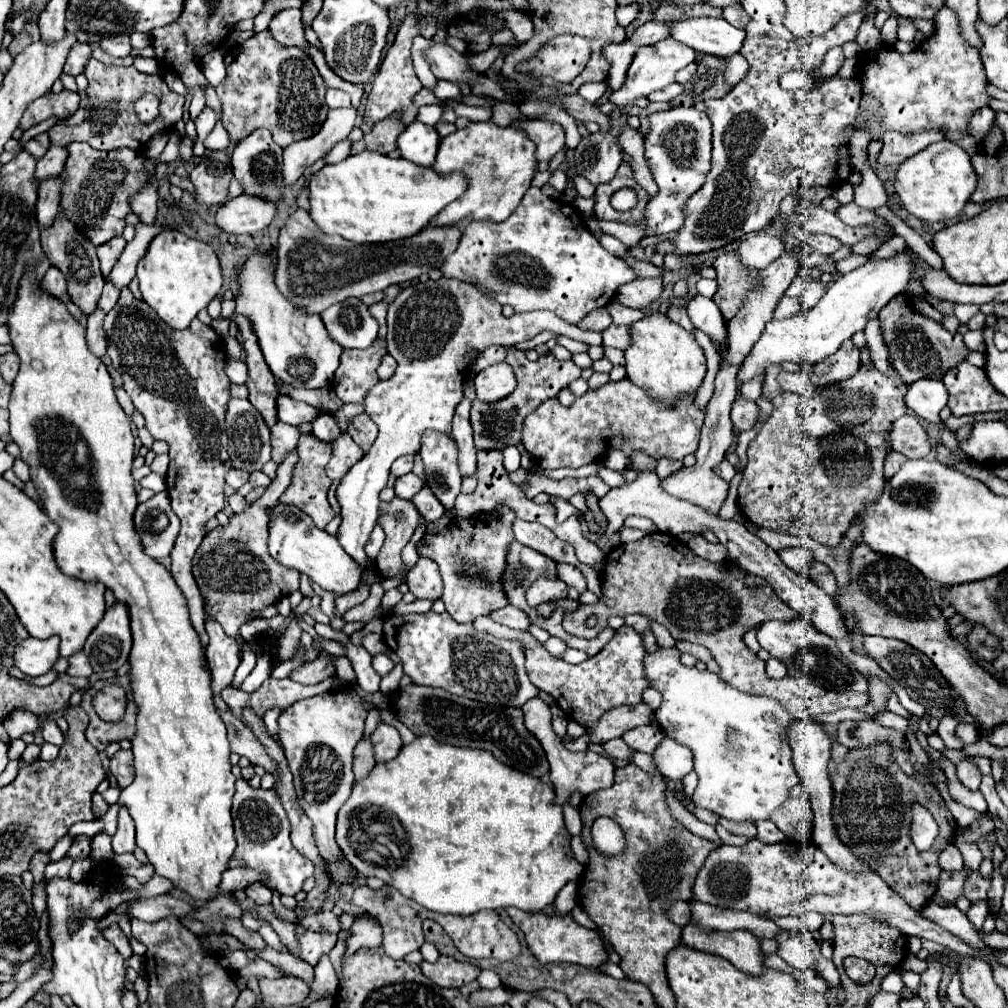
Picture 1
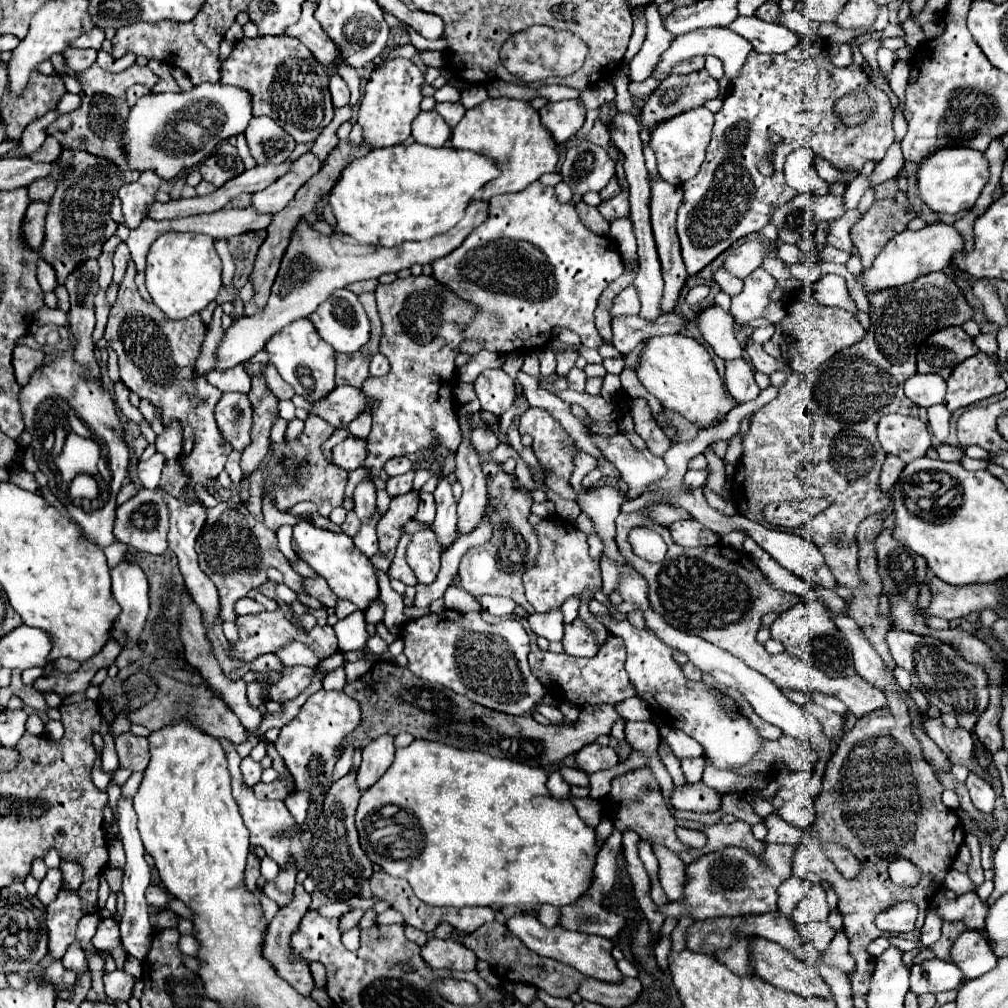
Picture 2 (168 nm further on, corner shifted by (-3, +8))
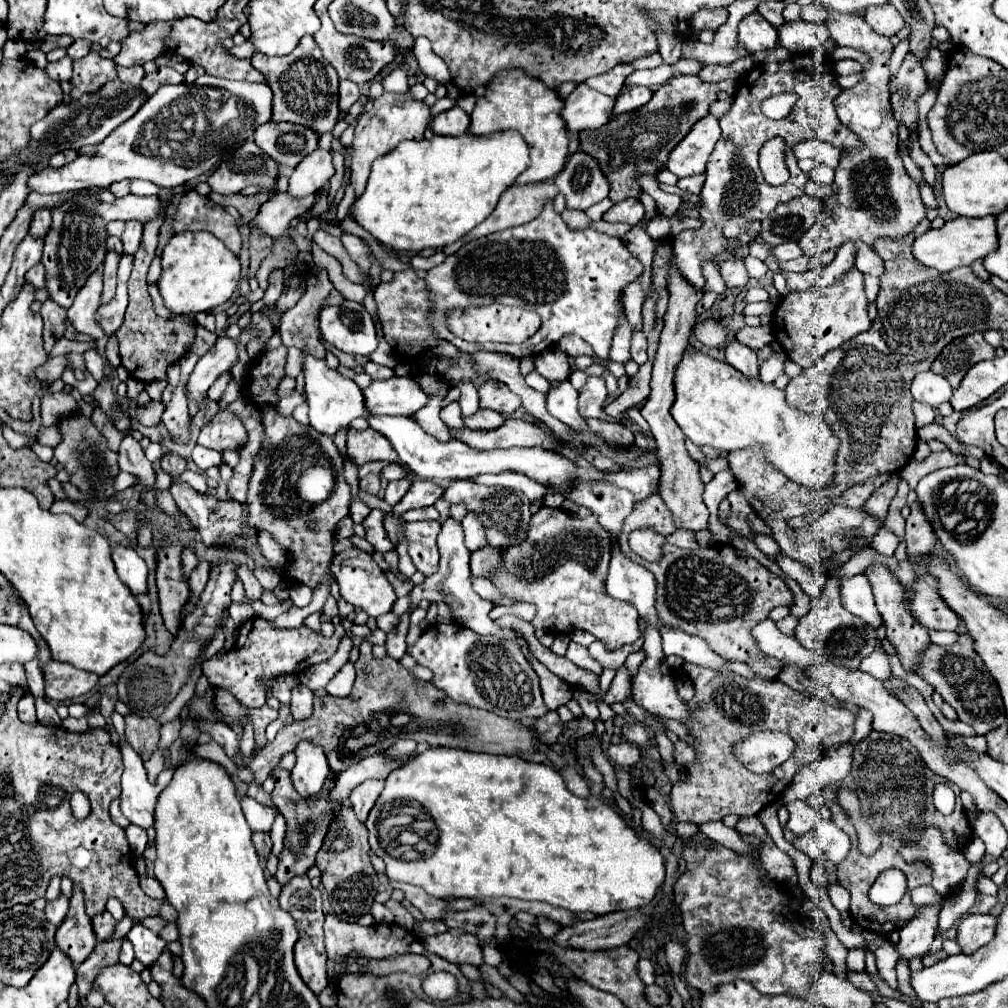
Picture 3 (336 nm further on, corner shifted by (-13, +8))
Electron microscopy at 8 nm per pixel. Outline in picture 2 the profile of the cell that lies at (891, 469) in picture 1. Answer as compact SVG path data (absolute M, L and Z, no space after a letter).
M888 455L884 465L882 465L882 473L880 473L880 481L878 481L878 487L882 487L882 493L890 493L894 489L894 481L898 481L902 469L904 469L904 461L894 457L894 455Z

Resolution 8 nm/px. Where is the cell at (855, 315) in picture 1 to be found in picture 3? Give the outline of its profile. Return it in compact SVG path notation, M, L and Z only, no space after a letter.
M986 215L980 219L958 217L954 221L944 223L944 227L940 227L940 229L930 229L928 233L916 237L916 241L912 243L912 255L924 267L930 267L936 271L952 271L956 267L970 265L972 261L986 257L988 253L992 253L996 249L996 245L998 245L996 221L992 215Z

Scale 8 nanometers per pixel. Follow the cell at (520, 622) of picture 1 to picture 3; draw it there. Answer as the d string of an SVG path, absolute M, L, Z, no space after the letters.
M472 577L472 585L474 585L474 591L488 599L488 601L498 601L502 597L502 593L488 581L488 579L478 579L478 577Z

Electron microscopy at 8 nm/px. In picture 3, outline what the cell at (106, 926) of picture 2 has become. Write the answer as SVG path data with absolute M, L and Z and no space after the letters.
M106 911L106 913L92 917L92 927L94 927L98 941L110 941L114 935L114 929L116 929L116 919Z

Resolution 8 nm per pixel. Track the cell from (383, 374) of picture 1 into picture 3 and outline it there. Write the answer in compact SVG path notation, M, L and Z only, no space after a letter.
M368 361L368 363L364 365L364 371L370 373L372 379L390 379L390 377L394 375L394 369L384 367L384 365L378 365L378 363L372 363L372 361Z

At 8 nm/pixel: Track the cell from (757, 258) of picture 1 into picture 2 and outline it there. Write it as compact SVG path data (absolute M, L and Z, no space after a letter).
M748 241L748 243L740 245L740 247L734 247L730 251L730 255L726 257L722 267L728 273L732 273L734 277L744 281L754 269L760 267L766 253L768 253L768 247L766 247L764 241Z

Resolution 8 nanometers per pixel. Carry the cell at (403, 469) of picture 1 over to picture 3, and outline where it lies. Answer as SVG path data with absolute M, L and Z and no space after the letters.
M388 463L384 469L382 469L382 477L386 477L388 481L396 481L396 479L402 479L402 477L406 477L408 475L408 471L406 471L406 467L402 465L402 463Z

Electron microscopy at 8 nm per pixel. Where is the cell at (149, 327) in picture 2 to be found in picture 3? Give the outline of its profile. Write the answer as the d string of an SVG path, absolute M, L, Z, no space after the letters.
M160 217L160 221L152 221L152 223L144 225L144 237L142 237L142 243L140 243L140 249L134 255L134 269L132 269L132 275L128 279L130 303L128 303L122 327L114 333L114 339L120 345L122 365L126 367L126 371L134 379L138 379L142 383L152 383L152 381L164 379L168 365L182 359L196 341L196 325L194 325L192 317L176 315L172 319L164 319L164 317L158 317L152 309L146 273L148 273L150 261L154 259L154 251L156 251L156 245L158 245L158 233L160 233L162 223L164 223L164 217Z

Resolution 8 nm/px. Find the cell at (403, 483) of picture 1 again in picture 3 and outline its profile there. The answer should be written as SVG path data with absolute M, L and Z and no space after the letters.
M404 477L404 479L398 479L398 481L390 481L388 487L386 487L384 501L388 505L396 505L406 495L406 491L410 489L410 485L412 485L412 479L410 477Z

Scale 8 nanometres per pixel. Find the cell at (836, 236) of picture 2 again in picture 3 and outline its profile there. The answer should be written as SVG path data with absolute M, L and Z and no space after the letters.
M856 239L854 245L856 245L856 269L862 271L862 273L880 277L880 273L884 271L884 265L882 265L880 255L870 245L866 245L860 239Z

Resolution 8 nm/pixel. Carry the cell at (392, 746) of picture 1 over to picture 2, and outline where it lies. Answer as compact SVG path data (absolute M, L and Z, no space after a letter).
M382 735L374 739L368 747L362 751L362 765L356 773L356 785L360 793L370 789L392 765L394 761L394 737L392 735Z

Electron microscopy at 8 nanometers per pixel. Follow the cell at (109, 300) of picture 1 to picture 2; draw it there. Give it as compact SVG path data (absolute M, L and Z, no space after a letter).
M122 241L122 243L116 247L116 253L114 253L114 283L120 283L120 281L122 281L128 259L130 259L130 251L128 251L126 243Z

